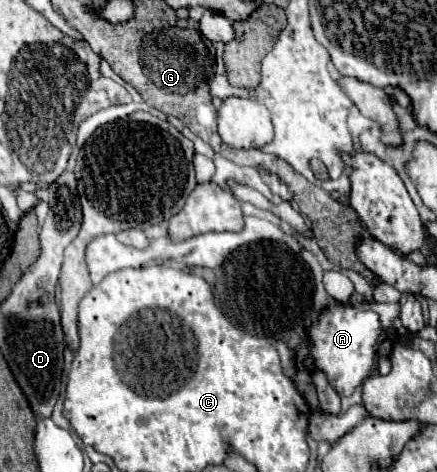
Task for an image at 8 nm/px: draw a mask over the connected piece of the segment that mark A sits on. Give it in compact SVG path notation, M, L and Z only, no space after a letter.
M349 305L333 307L319 315L317 323L309 331L311 355L315 357L315 367L325 371L329 383L339 395L349 395L353 389L371 375L371 365L375 359L375 341L381 335L379 317L373 311L359 311Z

